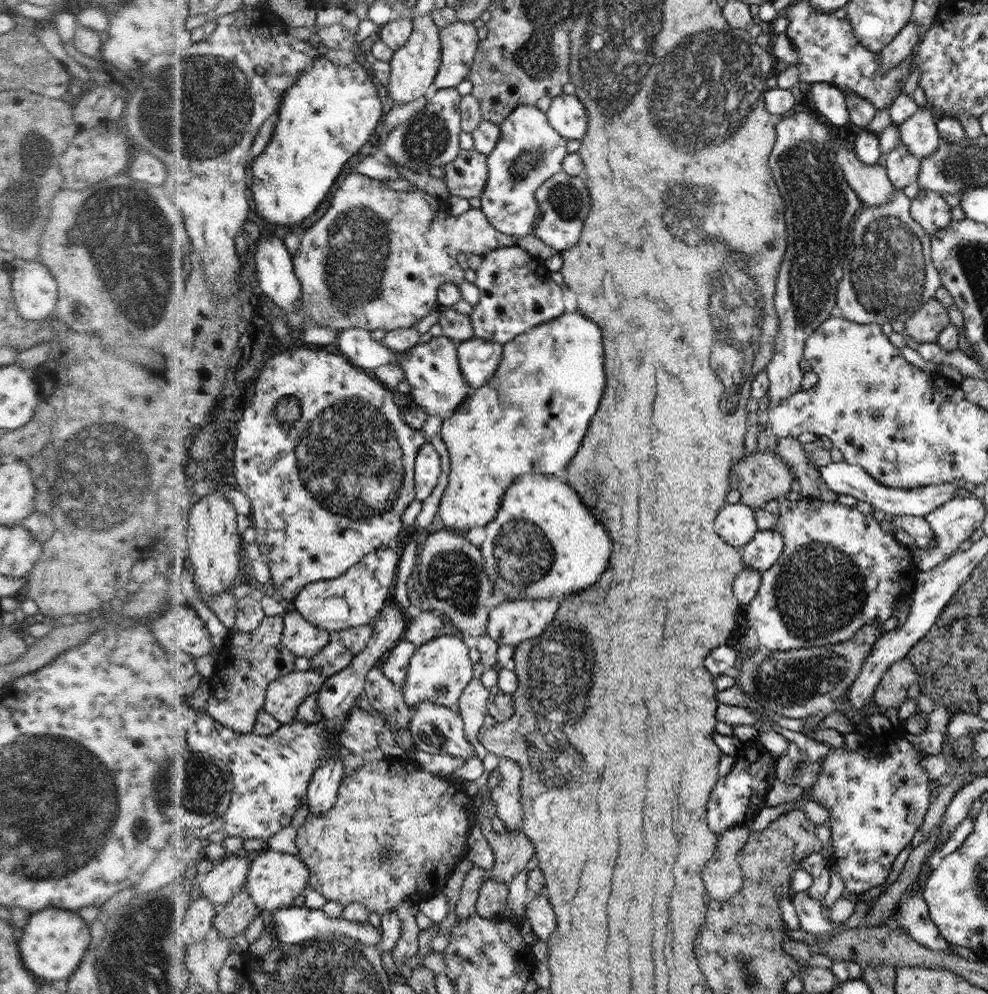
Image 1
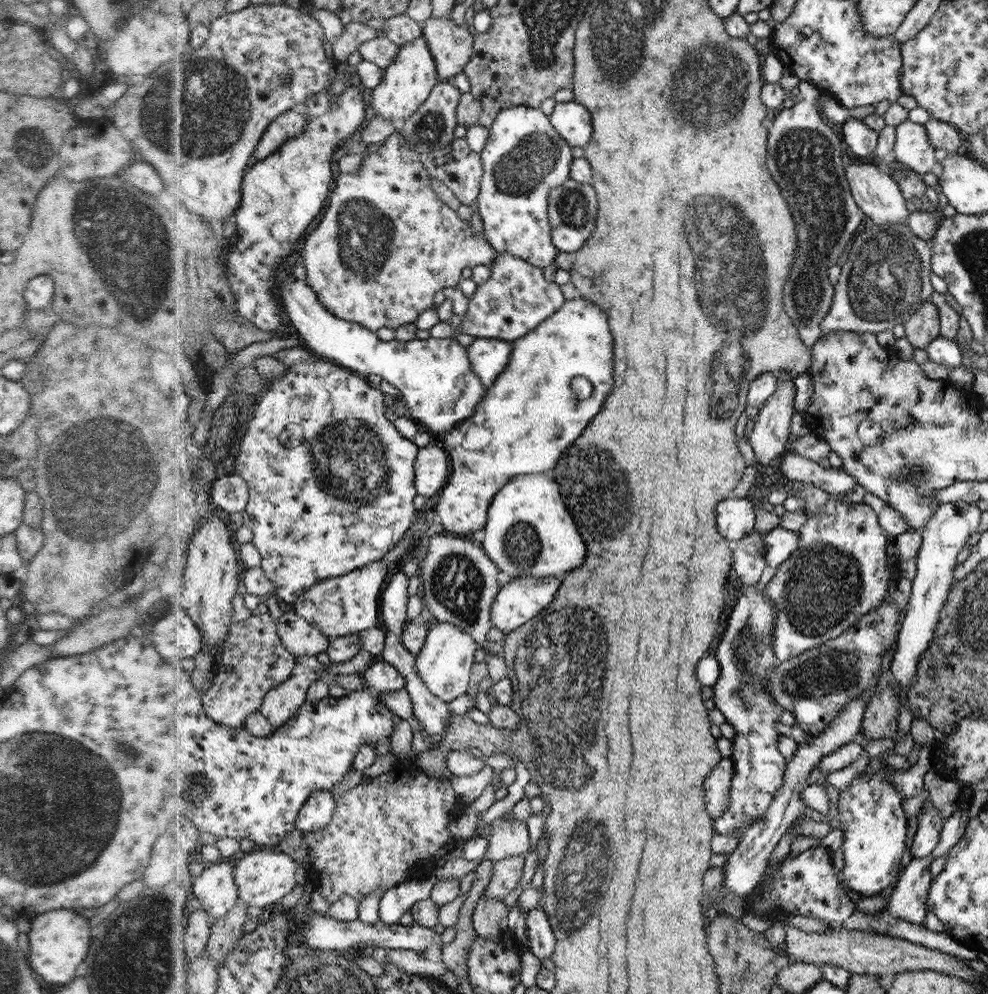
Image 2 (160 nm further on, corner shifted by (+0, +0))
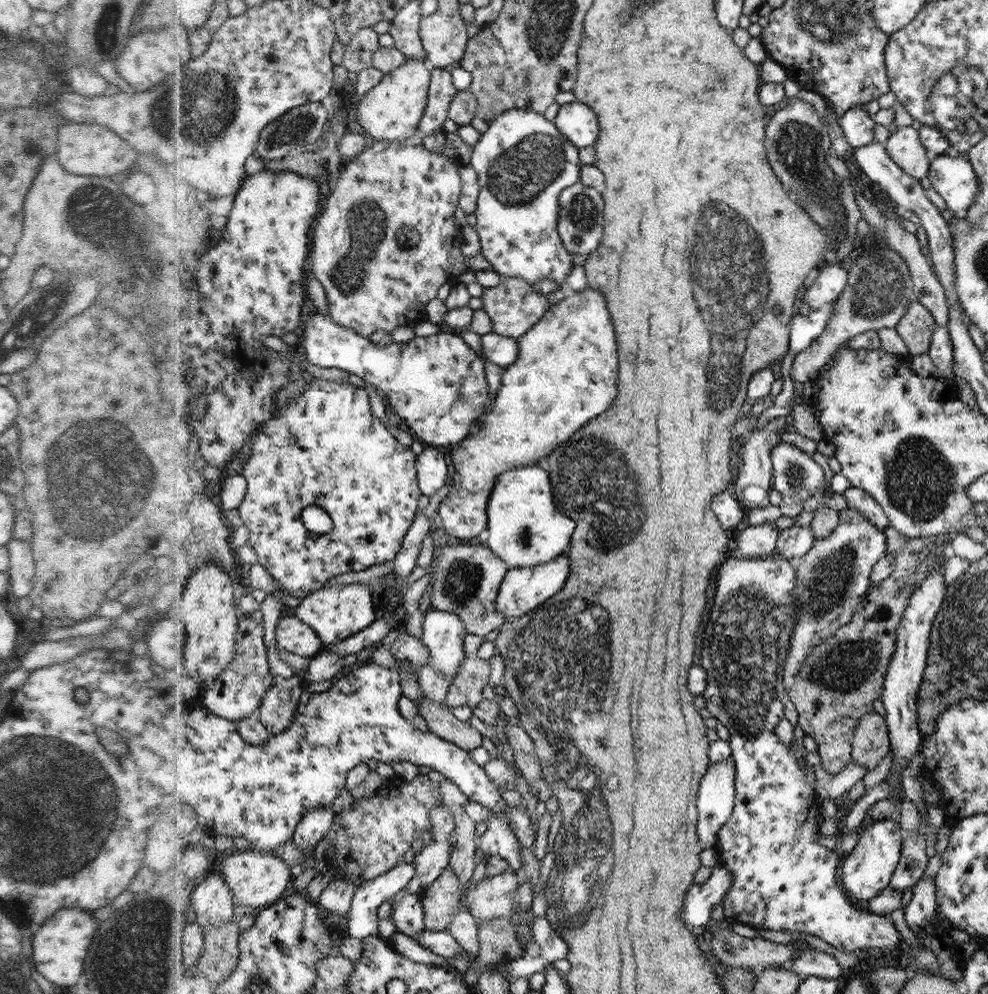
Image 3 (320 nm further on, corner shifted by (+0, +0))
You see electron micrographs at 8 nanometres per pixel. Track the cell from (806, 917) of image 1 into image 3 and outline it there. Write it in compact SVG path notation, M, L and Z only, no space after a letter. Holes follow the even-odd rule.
M920 830L903 838L902 856L891 879L892 890L901 895L908 887L914 888L928 866L927 842Z

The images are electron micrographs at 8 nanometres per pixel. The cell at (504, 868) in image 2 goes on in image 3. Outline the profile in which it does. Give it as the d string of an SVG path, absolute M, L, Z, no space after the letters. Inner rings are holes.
M448 865L443 870L443 874L426 887L422 893L422 907L424 907L424 929L430 932L448 931L452 924L453 916L460 911L460 907L466 907L476 922L483 920L497 920L498 918L511 918L512 916L512 897L518 888L518 879L514 870L508 868L504 873L494 876L488 880L486 888L486 878L482 878L478 884L463 887L454 874L453 869Z

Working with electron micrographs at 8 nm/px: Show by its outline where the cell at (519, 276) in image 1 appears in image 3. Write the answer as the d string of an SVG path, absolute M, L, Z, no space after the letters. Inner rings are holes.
M502 276L499 284L483 290L483 309L492 321L492 330L507 337L518 339L525 332L528 332L536 324L552 303L546 299L546 295L534 291L532 285L523 278L517 276Z

